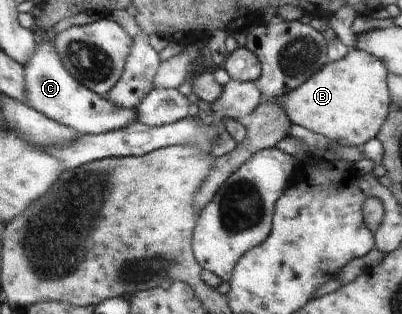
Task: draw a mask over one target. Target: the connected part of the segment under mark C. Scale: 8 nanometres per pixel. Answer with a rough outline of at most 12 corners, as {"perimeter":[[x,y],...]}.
{"perimeter":[[52,41],[26,64],[27,105],[84,135],[122,128],[136,109],[79,83]]}

